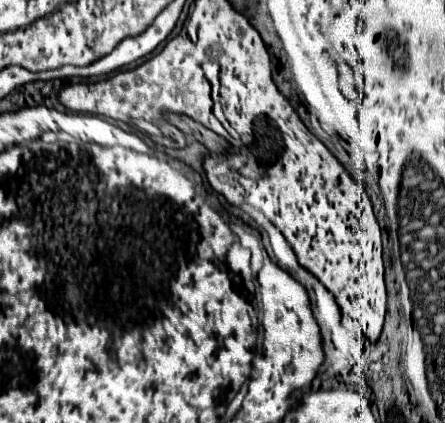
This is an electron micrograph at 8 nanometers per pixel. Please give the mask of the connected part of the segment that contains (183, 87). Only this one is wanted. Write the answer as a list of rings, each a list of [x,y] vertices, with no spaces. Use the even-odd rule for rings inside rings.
[[[182,30],[176,38],[168,40],[165,47],[161,52],[154,55],[153,58],[146,61],[144,64],[134,68],[134,70],[128,70],[128,72],[117,72],[112,78],[106,78],[106,80],[100,80],[100,82],[94,82],[94,84],[70,84],[66,88],[62,88],[58,92],[58,102],[68,108],[68,110],[74,110],[74,112],[88,112],[88,114],[98,114],[98,116],[106,116],[106,118],[112,118],[112,120],[118,120],[118,116],[130,116],[130,118],[142,118],[146,122],[152,122],[154,126],[160,128],[162,134],[170,136],[176,146],[186,146],[184,142],[184,134],[172,126],[168,122],[168,118],[164,116],[166,112],[172,112],[172,114],[184,114],[188,118],[192,118],[194,122],[210,128],[212,132],[216,132],[218,136],[222,138],[230,138],[232,136],[224,130],[224,126],[218,122],[218,118],[212,114],[212,88],[210,88],[210,82],[204,78],[204,70],[202,70],[202,62],[211,60],[207,55],[207,58],[198,58],[196,54],[196,44],[190,40],[188,32]]]

